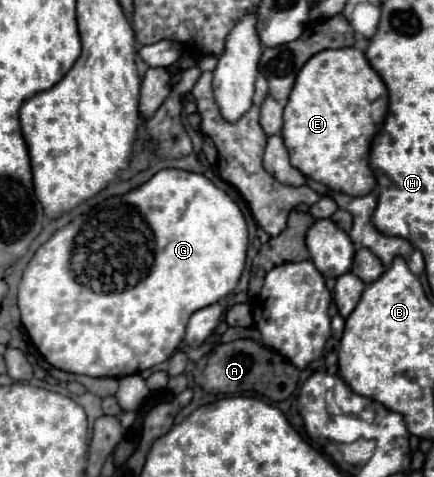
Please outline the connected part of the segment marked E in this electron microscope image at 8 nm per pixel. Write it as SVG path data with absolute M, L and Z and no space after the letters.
M358 48L322 50L314 54L298 72L294 90L283 112L281 136L290 152L290 162L304 176L326 184L332 190L348 196L366 196L374 190L376 178L370 170L370 148L376 134L382 130L388 114L388 90L382 78L372 70L366 56Z

